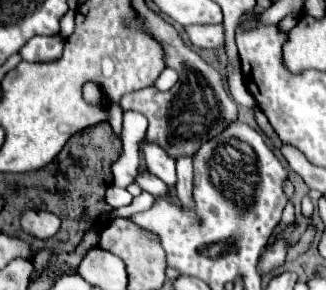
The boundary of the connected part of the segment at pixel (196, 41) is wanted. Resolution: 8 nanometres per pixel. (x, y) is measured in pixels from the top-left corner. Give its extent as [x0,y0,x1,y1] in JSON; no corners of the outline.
[186,26,224,48]

